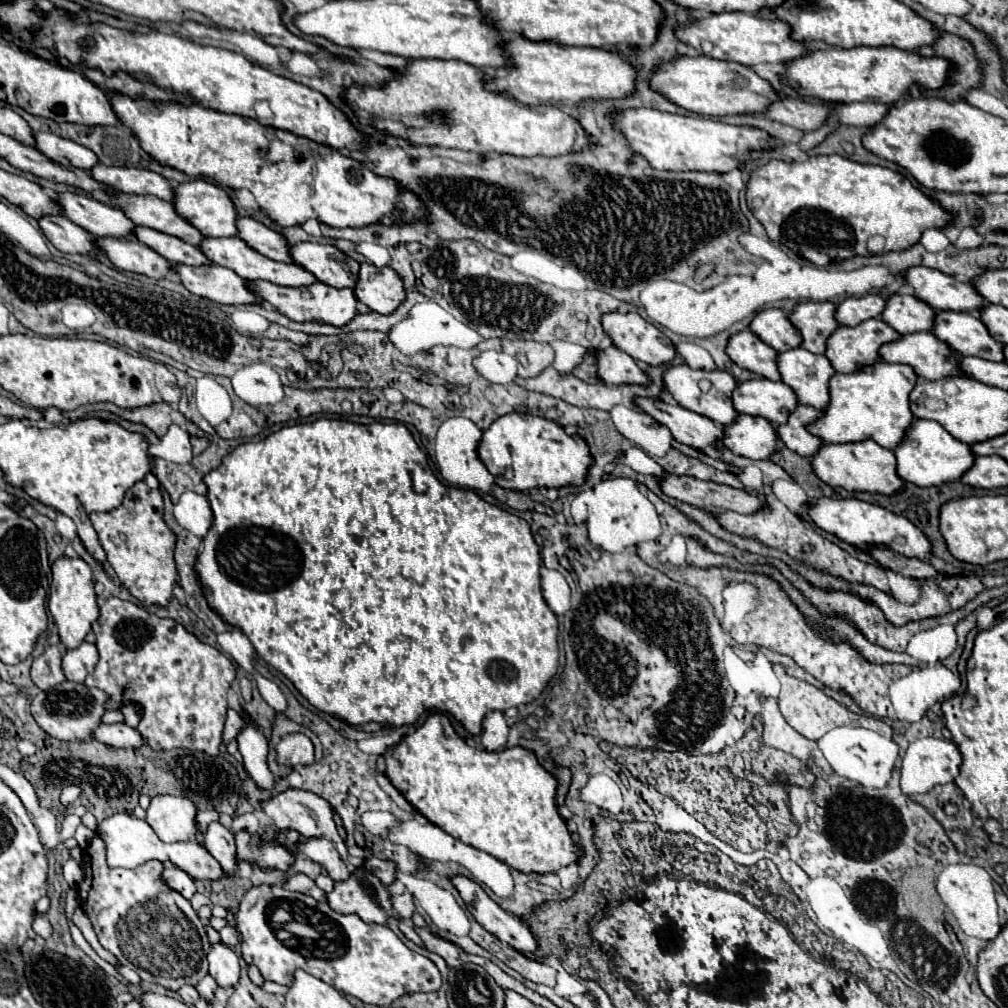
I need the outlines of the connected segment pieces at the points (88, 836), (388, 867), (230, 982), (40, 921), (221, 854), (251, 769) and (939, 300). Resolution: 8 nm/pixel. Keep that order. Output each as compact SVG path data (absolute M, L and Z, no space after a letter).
M81 824L78 826L74 838L76 839L78 845L83 850L86 850L94 836L94 831Z
M367 858L365 860L365 868L371 870L375 876L381 878L383 884L393 884L395 882L395 864L391 864L391 860L381 860L381 858Z
M223 942L211 946L207 954L209 974L215 978L219 986L235 986L239 982L239 958L237 954Z
M43 914L35 918L35 922L33 922L33 932L35 932L37 936L41 936L41 938L49 938L49 936L51 936L51 924L49 924L49 920L47 920Z
M211 822L205 836L205 848L213 854L215 860L219 860L229 876L235 876L239 872L235 860L235 838L227 826L221 822Z
M247 720L243 732L237 736L237 742L239 752L243 756L243 764L247 772L253 776L253 780L265 790L273 788L273 774L267 766L267 754L269 754L267 738L253 726L253 722Z
M909 268L907 284L915 288L915 296L923 302L931 304L935 310L953 310L953 312L979 312L983 304L983 296L971 288L971 284L955 280L939 270L931 268Z

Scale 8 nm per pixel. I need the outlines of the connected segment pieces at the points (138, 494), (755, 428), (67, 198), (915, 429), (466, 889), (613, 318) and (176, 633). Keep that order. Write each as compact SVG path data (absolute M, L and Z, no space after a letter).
M137 482L127 490L119 508L109 512L91 512L89 518L107 552L109 566L121 580L123 588L127 588L143 606L167 606L179 580L173 560L177 536L163 518L163 496L159 490L151 490L145 482Z
M739 414L735 424L725 426L723 448L751 460L767 460L771 452L779 452L779 436L775 436L775 426L769 420Z
M65 192L59 194L59 204L63 206L63 212L71 222L89 230L93 236L123 238L135 234L137 226L123 210L97 202L91 196Z
M915 418L911 428L907 430L905 442L895 448L897 456L897 474L915 486L939 486L945 482L959 480L963 472L975 464L975 456L971 456L971 446L955 440L939 422Z
M455 876L453 884L459 890L473 918L495 938L507 942L511 948L525 954L533 954L539 948L529 926L523 924L519 918L511 916L509 912L505 912L497 902L493 902L477 882L465 876Z
M635 312L605 314L603 328L619 350L647 366L669 364L677 354L673 342Z
M109 598L101 606L101 614L93 624L93 632L97 636L95 646L99 650L99 662L95 666L95 672L87 676L85 686L105 690L109 694L109 710L121 708L127 702L139 702L143 706L139 732L153 750L193 748L203 750L209 756L221 754L219 746L227 712L227 692L231 688L231 682L235 680L235 666L231 658L209 644L203 644L195 634L185 630L183 624L157 618L141 606L135 606L121 598Z

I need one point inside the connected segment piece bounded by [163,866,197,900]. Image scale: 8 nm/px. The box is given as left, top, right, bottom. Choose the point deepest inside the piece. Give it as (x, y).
(175, 877)

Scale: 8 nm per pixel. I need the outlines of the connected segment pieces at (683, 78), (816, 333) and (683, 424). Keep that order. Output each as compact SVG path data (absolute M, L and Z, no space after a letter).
M683 56L675 62L665 62L653 74L651 86L677 106L713 118L731 114L763 114L763 108L767 108L771 100L781 98L773 84L761 78L753 68L727 60L711 60L709 56Z
M801 302L791 312L791 322L803 334L803 348L813 354L825 354L827 336L841 324L835 320L833 302Z
M637 398L637 404L659 424L667 426L677 442L687 444L695 450L719 446L715 440L723 436L723 428L707 416L699 416L697 412L689 412L683 406L671 406L667 402L651 398Z

